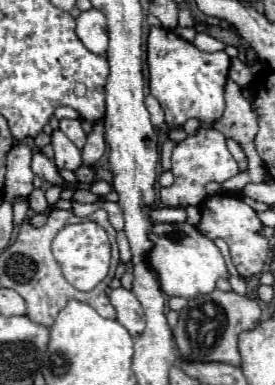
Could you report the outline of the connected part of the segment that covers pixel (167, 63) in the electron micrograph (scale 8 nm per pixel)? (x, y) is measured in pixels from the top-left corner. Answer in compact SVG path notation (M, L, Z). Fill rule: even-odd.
M151 28L147 38L147 64L149 64L149 90L159 100L165 122L171 128L183 126L195 118L203 124L211 124L221 118L225 110L223 88L231 58L225 52L201 52L191 42L179 38L175 32L165 28Z

